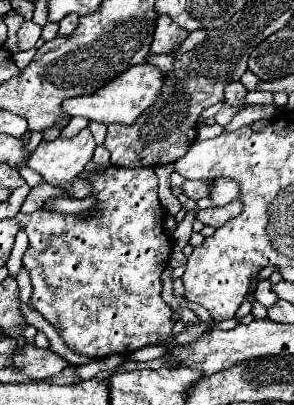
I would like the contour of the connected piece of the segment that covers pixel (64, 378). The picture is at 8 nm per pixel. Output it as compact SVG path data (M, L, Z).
M66 367L64 371L60 371L58 375L52 375L48 379L44 379L46 383L74 383L74 379L78 377L78 369L74 367Z

